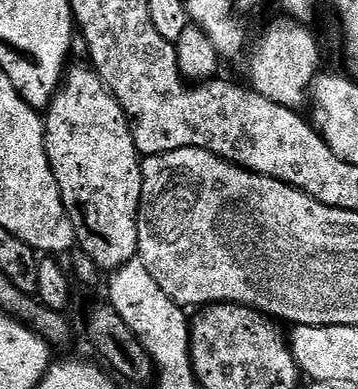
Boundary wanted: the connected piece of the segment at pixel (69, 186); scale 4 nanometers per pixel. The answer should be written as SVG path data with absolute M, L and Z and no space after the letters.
M74 65L64 72L63 83L45 110L45 151L82 256L88 257L100 271L114 271L136 260L139 251L139 200L143 182L141 155L133 143L129 114L119 104L118 96L107 90L106 83L89 66Z

